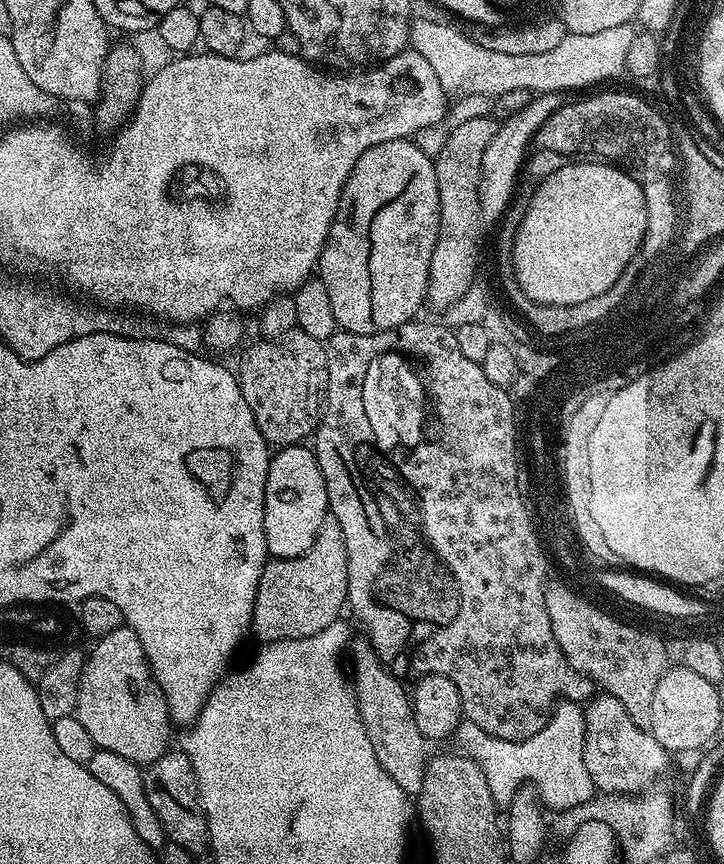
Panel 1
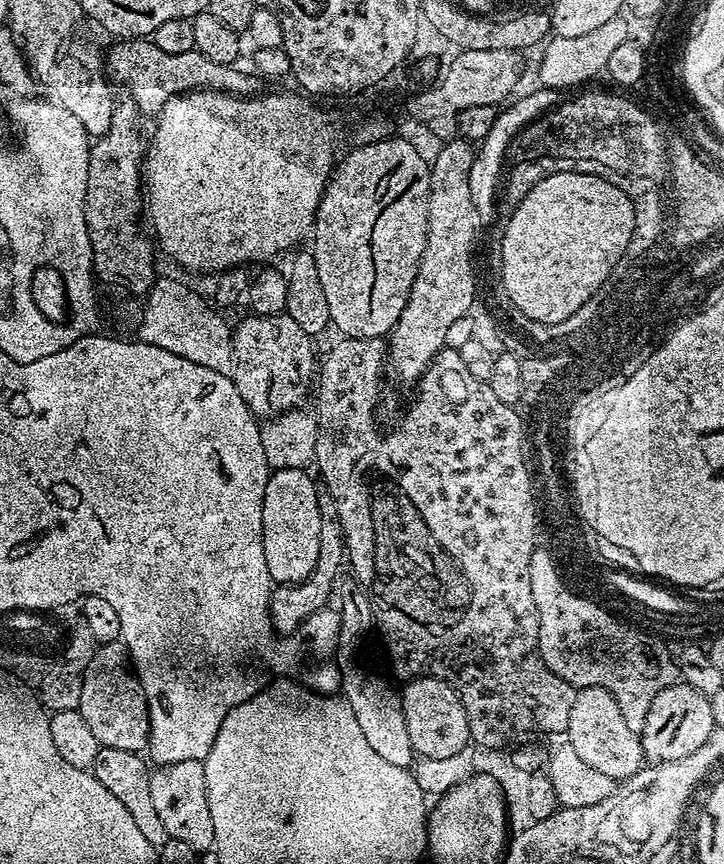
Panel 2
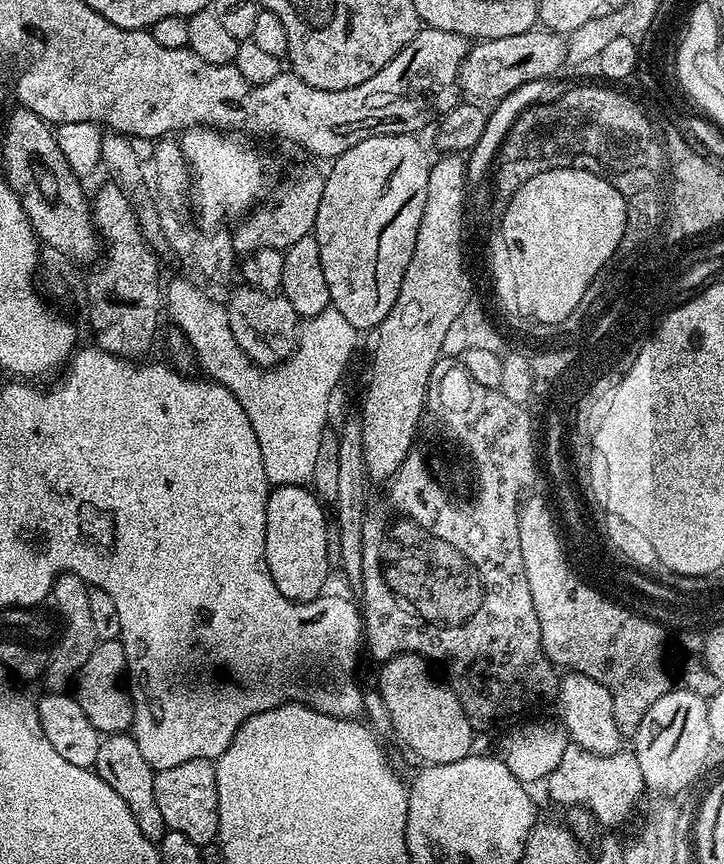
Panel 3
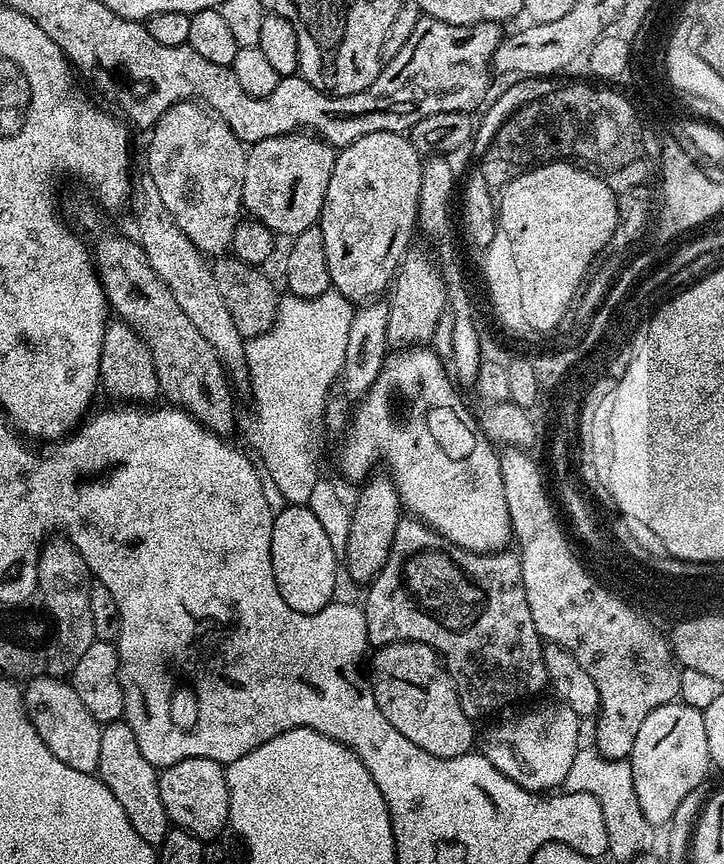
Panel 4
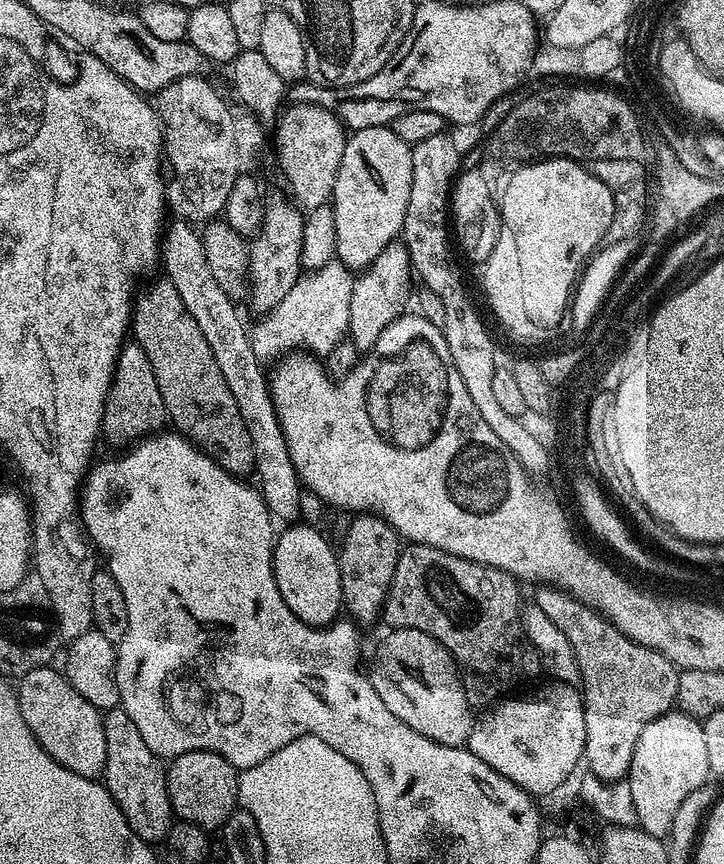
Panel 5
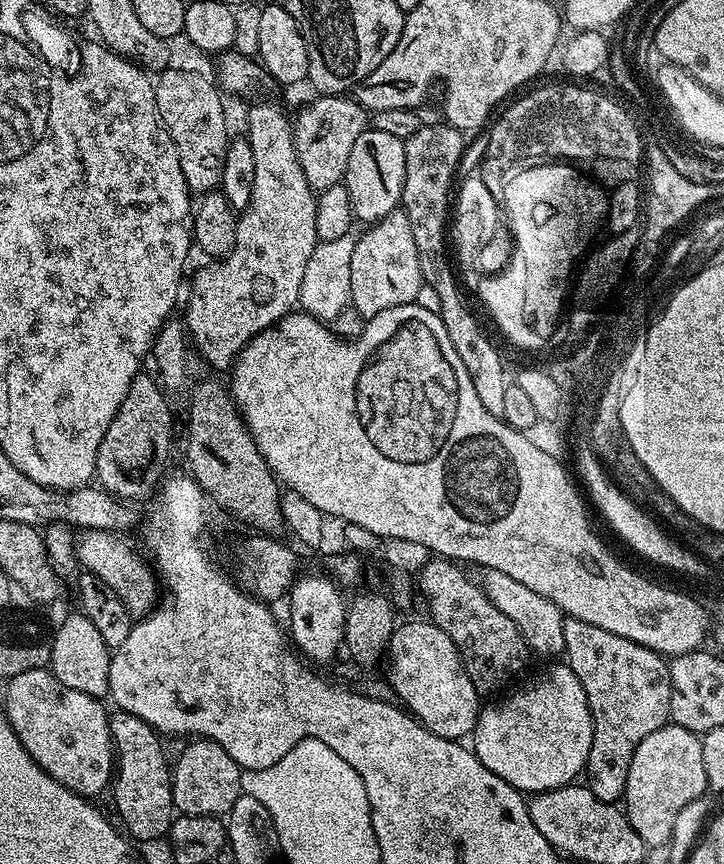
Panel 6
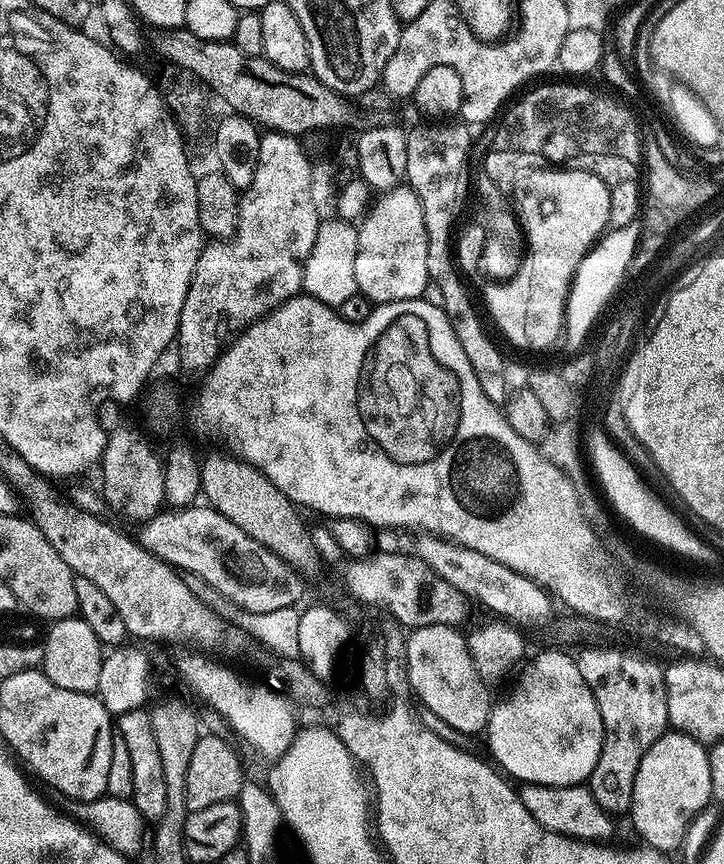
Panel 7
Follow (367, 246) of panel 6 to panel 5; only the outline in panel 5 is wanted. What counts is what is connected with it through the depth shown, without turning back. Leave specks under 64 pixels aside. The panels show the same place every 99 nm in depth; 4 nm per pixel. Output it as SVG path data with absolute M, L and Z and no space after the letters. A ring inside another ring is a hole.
M393 242L374 258L370 267L363 269L353 279L352 293L350 294L350 322L348 323L347 339L352 339L354 347L360 354L366 354L378 342L378 334L390 326L399 316L405 315L408 304L408 291L413 291L414 273L411 258L405 245Z

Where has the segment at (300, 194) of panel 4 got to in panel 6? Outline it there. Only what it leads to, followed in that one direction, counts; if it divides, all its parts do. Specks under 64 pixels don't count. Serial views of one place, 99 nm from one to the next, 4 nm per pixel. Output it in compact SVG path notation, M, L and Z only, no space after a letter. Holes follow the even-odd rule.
M322 94L302 109L293 119L295 150L308 183L318 192L341 183L349 164L349 156L364 131L364 108L353 97L342 94Z

